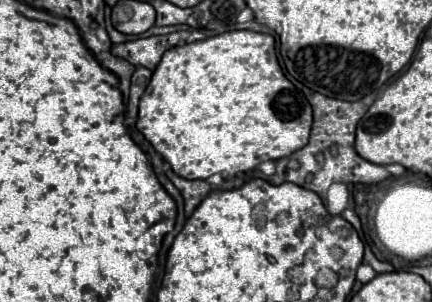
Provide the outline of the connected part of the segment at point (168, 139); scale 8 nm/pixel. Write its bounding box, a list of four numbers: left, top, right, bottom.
[136,31,312,179]

